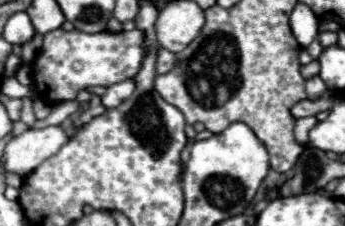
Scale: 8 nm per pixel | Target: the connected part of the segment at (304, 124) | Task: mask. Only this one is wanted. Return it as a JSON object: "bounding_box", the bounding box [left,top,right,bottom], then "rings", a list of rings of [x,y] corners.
{"bounding_box":[295,116,317,146],"rings":[[[315,116],[297,120],[297,124],[295,124],[295,140],[297,140],[301,146],[307,144],[307,134],[309,134],[309,130],[311,130],[315,124],[317,124],[317,118],[315,118]]]}

